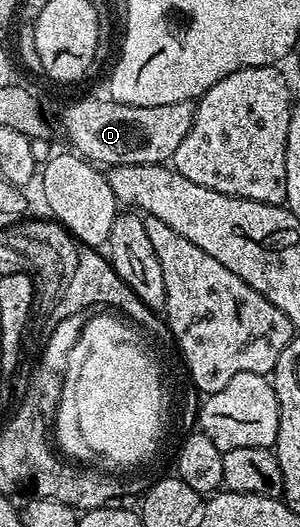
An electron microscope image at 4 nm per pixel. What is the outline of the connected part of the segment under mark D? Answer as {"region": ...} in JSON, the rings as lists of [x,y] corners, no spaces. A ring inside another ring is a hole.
{"region":[[[111,97],[80,99],[64,111],[64,131],[72,142],[75,154],[105,168],[120,164],[167,164],[172,154],[182,145],[190,125],[194,125],[196,108],[189,101],[174,101],[174,105],[135,107],[117,103]]]}

